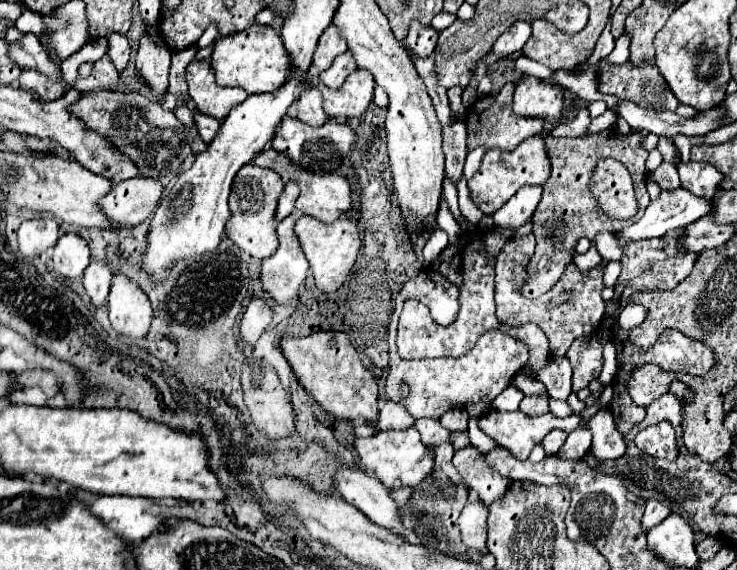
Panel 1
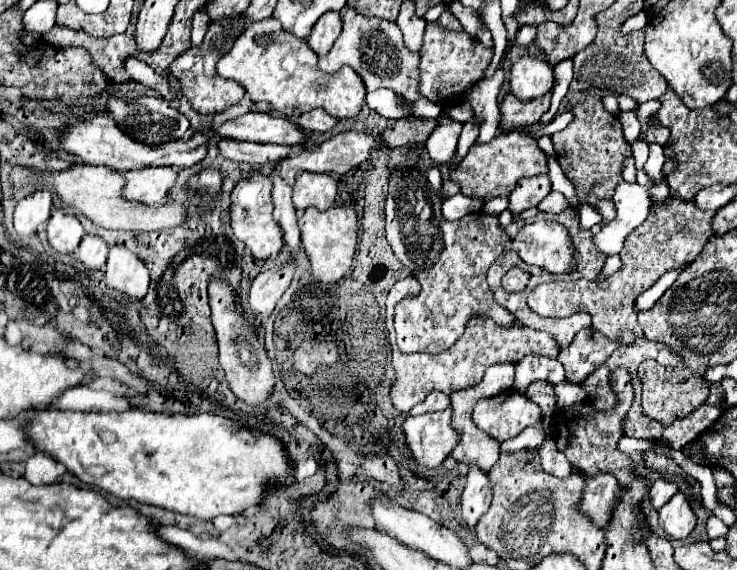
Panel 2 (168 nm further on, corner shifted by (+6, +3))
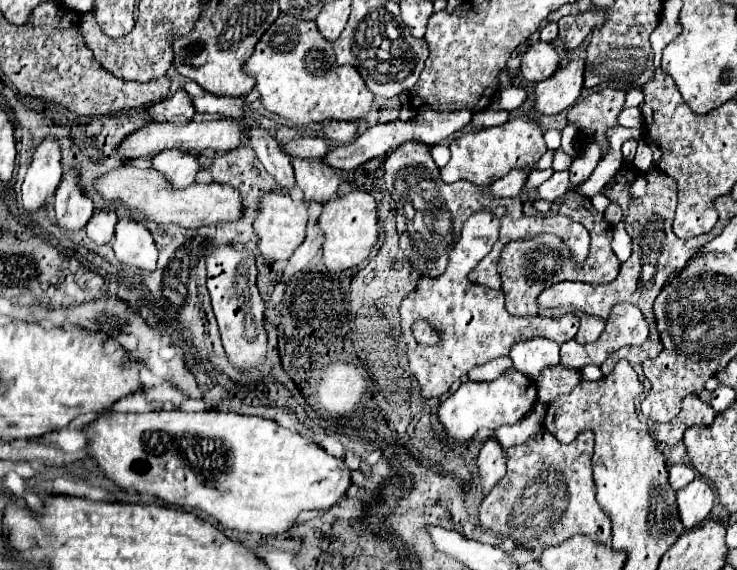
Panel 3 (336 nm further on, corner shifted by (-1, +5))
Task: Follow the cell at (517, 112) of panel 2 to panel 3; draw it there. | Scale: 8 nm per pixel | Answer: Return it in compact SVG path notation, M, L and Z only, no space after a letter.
M584 59L570 61L564 69L558 69L554 77L536 85L534 109L542 115L556 115L572 107L582 91L584 83Z

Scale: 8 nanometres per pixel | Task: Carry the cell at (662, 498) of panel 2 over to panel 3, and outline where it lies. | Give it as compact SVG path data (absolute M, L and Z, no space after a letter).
M672 465L672 467L668 467L668 475L670 475L668 481L670 481L672 489L678 491L678 489L686 487L690 481L694 481L696 471L688 465Z

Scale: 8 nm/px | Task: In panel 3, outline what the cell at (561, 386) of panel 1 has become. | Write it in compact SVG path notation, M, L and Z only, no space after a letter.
M536 337L536 339L516 343L512 347L510 359L514 361L514 369L518 369L520 373L524 373L530 379L536 379L542 373L542 369L560 363L558 351L560 349L554 341Z

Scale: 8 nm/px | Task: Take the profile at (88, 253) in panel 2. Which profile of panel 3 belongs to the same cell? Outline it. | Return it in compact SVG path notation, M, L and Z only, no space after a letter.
M110 209L110 211L94 211L92 221L88 221L88 225L86 225L86 233L96 245L106 245L106 243L110 243L114 239L116 223L118 223L118 219L116 219L114 209Z

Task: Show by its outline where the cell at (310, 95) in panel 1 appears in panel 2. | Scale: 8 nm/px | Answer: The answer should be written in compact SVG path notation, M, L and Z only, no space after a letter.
M313 109L309 113L303 113L299 117L299 125L307 131L315 131L315 133L327 133L337 125L337 119L329 117L325 113L325 109Z

